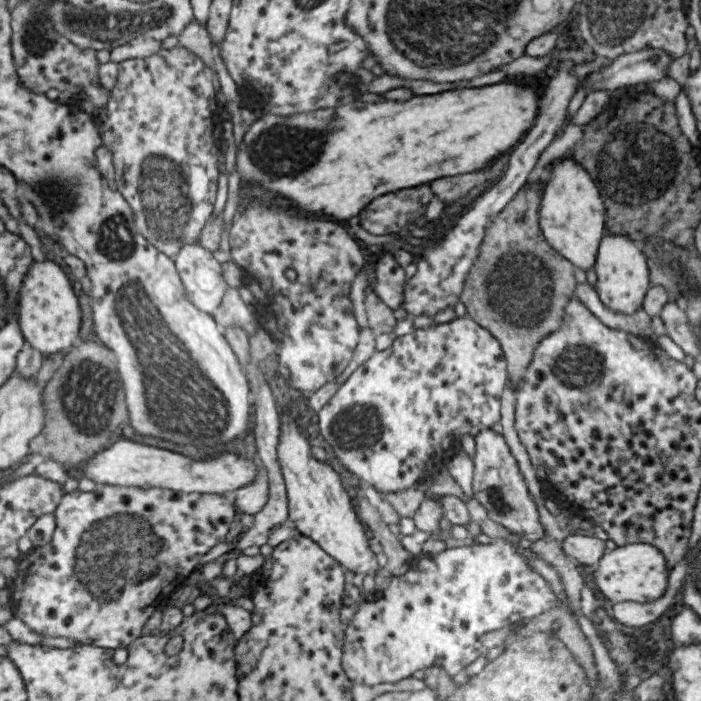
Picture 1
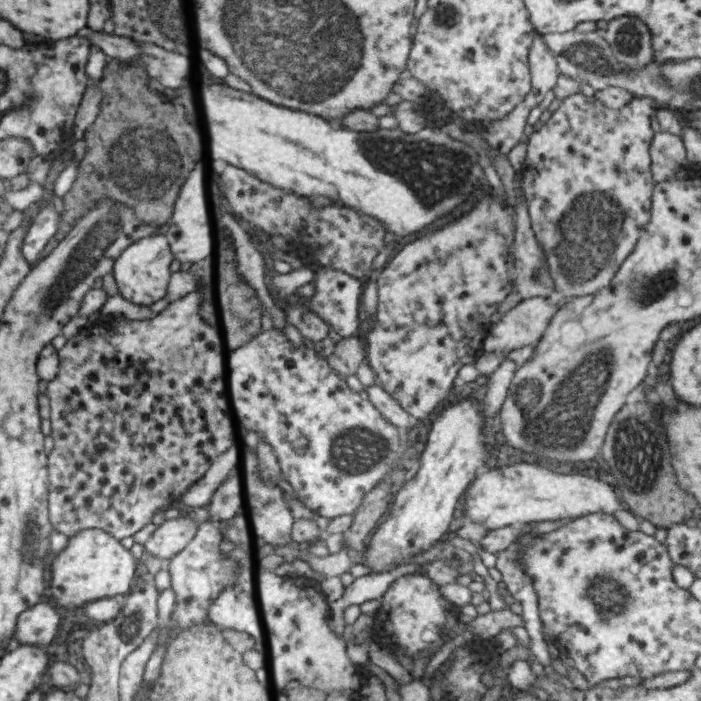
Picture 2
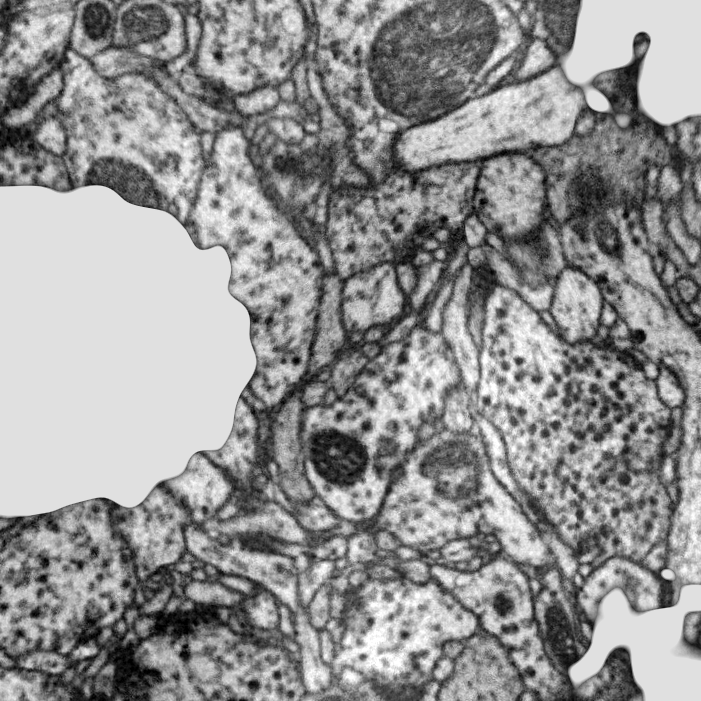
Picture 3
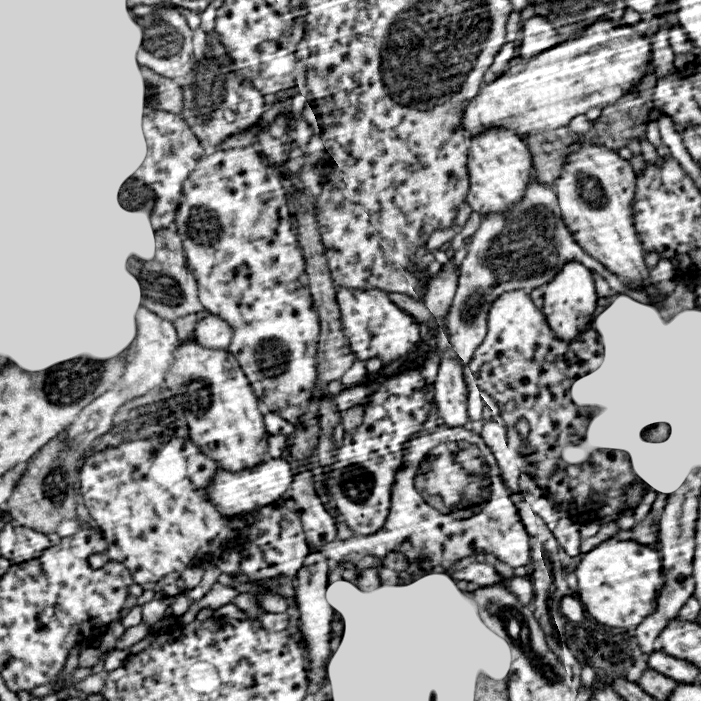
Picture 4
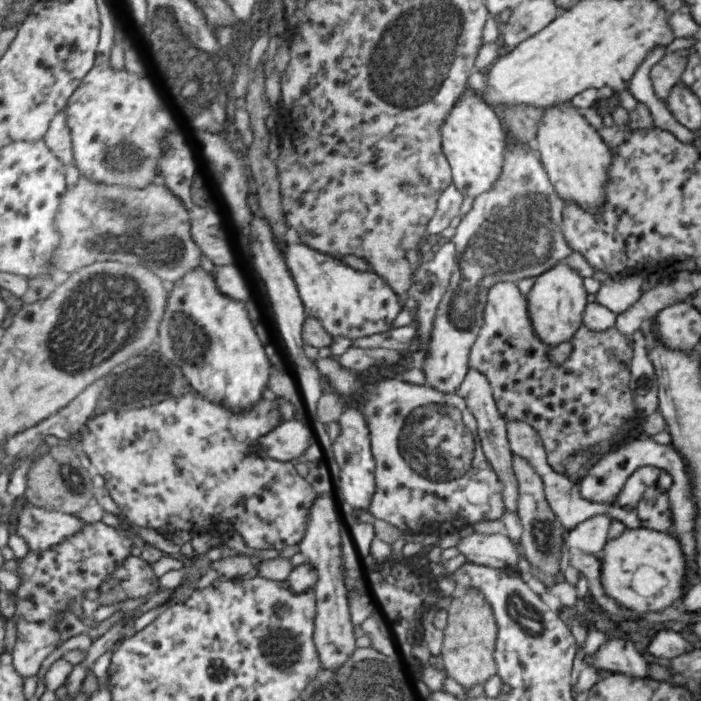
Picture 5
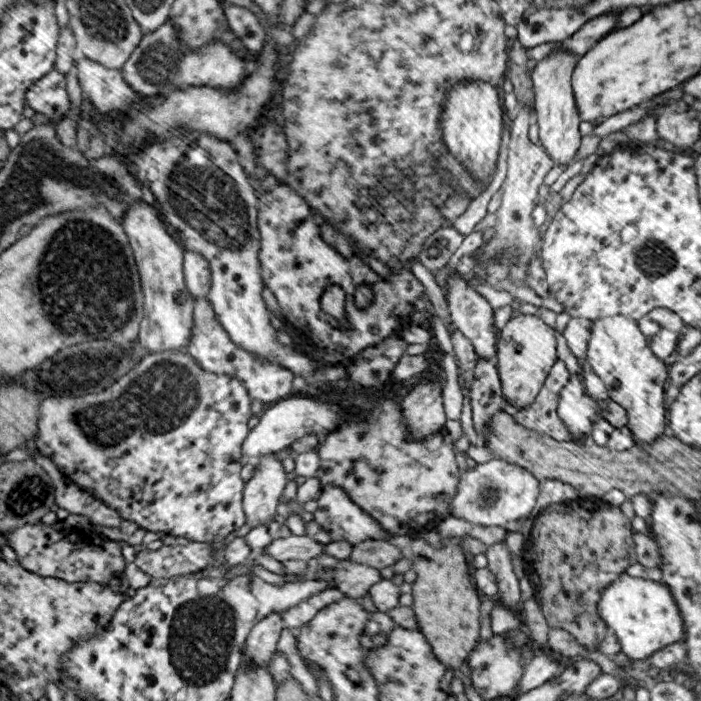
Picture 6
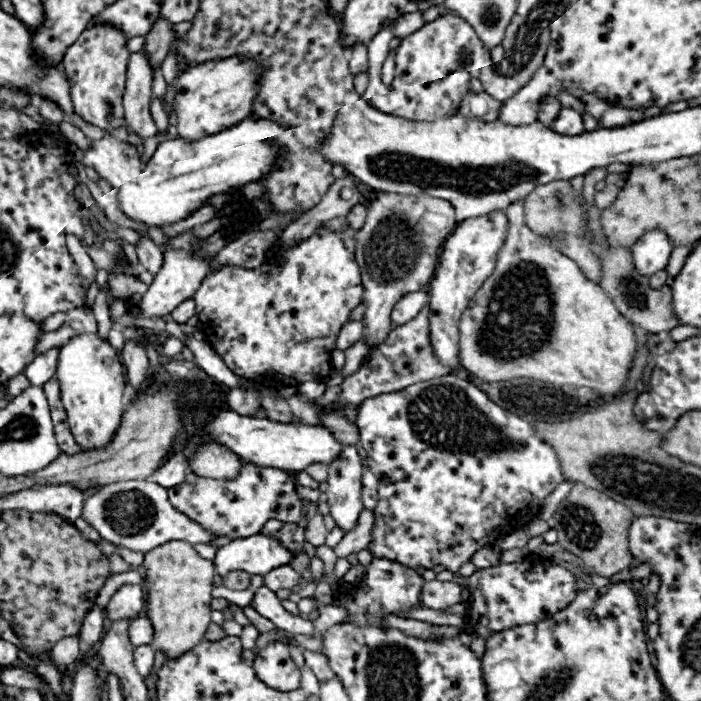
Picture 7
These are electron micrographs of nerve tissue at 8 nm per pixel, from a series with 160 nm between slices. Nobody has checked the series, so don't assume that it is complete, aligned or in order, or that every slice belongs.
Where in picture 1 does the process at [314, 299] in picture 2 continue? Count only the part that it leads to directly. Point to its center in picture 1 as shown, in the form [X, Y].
[389, 283]

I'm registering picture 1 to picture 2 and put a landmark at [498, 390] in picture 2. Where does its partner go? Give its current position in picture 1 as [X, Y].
[242, 362]

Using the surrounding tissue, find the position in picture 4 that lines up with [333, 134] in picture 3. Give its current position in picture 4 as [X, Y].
[326, 115]

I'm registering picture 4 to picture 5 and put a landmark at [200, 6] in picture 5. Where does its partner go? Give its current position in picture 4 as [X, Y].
[240, 29]

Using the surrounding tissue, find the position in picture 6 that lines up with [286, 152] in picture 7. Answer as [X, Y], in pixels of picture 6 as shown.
[348, 127]

